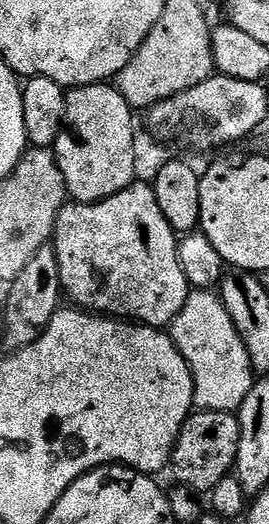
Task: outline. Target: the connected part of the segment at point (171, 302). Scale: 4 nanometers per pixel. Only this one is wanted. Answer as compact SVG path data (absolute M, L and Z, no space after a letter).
M135 181L130 186L125 187L120 193L116 193L107 199L102 199L98 203L67 202L63 206L62 212L59 213L58 220L54 223L52 236L52 246L54 252L56 252L56 261L60 265L60 281L62 282L65 298L67 300L70 298L74 302L71 304L77 305L79 308L85 309L90 313L97 313L103 317L117 317L123 321L133 321L144 327L169 328L180 313L180 309L184 309L192 290L188 277L184 277L184 269L180 269L178 240L179 236L172 229L172 225L168 225L168 220L165 219L164 212L162 212L160 204L156 201L156 193L153 186L149 182L141 183L141 181Z

